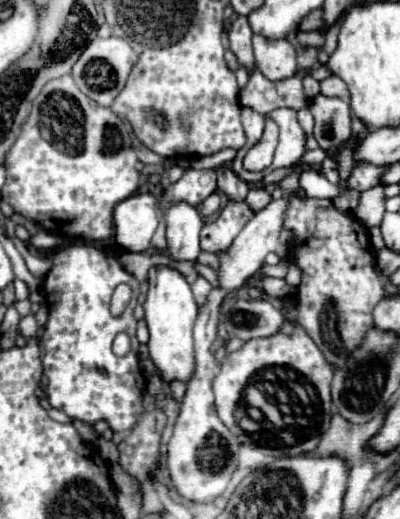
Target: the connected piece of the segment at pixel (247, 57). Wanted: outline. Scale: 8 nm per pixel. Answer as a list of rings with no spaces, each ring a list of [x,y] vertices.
[[[236,17],[230,31],[230,51],[236,55],[238,65],[246,67],[248,75],[254,71],[254,53],[252,53],[252,29],[246,17]]]

